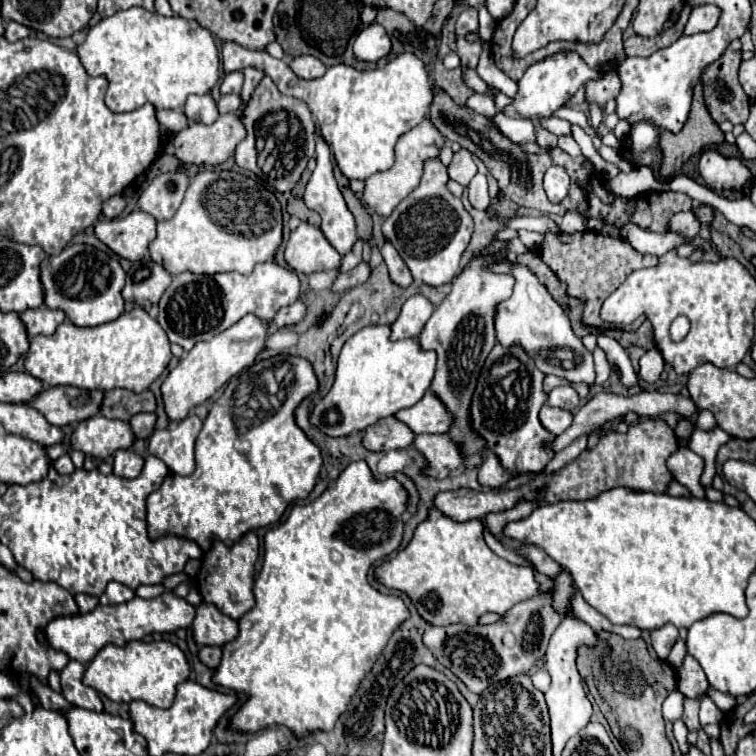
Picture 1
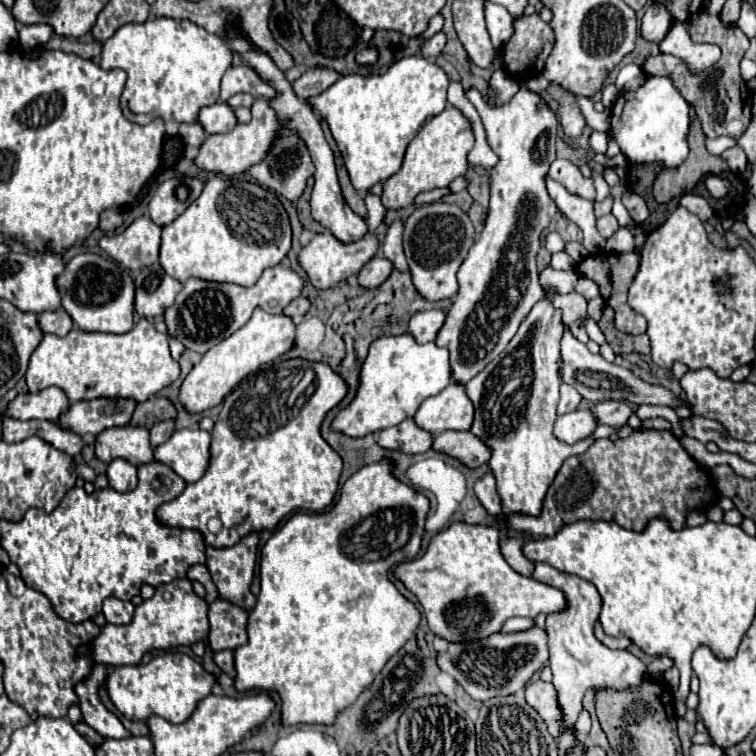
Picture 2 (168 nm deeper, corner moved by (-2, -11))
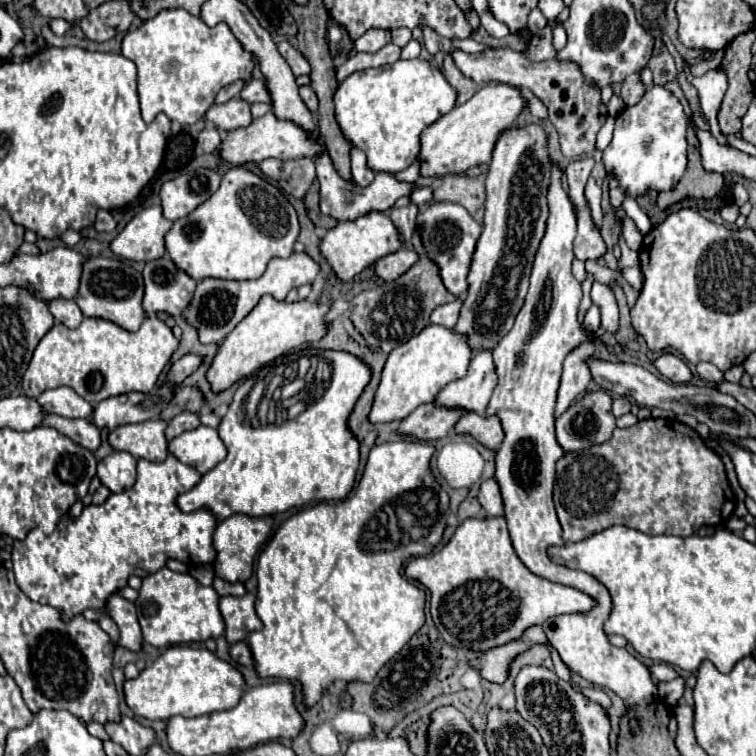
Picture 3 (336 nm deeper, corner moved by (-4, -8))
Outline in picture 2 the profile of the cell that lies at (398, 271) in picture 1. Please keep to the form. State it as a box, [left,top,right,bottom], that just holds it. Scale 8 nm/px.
[383,219,407,271]

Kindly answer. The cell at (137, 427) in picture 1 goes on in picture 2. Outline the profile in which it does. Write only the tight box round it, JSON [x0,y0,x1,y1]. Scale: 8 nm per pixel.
[151,419,175,447]

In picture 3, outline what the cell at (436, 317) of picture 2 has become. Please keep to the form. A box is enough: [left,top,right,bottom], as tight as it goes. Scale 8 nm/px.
[429,300,461,330]

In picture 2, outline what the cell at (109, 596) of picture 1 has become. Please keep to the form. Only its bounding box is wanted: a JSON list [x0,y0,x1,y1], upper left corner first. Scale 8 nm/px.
[103,597,133,625]

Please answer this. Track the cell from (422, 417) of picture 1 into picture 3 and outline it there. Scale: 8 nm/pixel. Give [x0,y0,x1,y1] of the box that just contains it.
[435,352,495,414]

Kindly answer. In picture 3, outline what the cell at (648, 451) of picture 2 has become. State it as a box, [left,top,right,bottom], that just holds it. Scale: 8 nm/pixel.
[553,418,735,540]

